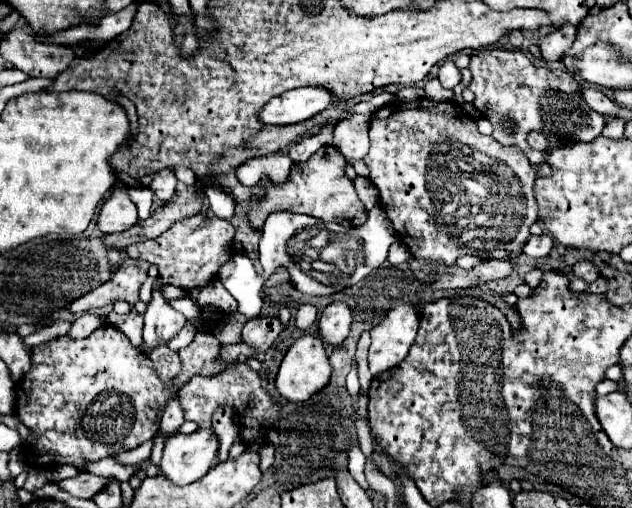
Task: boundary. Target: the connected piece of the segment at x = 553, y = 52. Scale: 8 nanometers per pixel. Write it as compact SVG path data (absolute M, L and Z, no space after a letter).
M564 25L560 29L556 29L554 33L548 33L542 41L540 41L540 53L544 57L544 61L560 61L564 57L564 53L572 47L576 39L576 25Z

